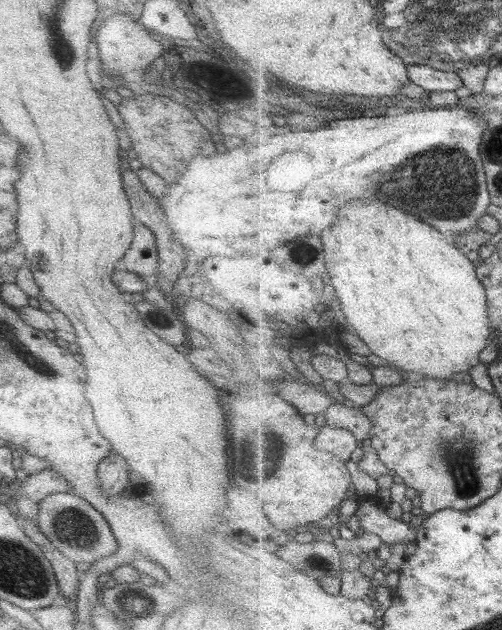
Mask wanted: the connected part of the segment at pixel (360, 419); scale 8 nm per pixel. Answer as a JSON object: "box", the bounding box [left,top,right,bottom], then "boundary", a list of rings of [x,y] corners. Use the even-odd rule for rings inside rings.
{"box":[325,404,373,443],"boundary":[[[335,404],[325,414],[327,425],[351,431],[360,443],[369,439],[373,423],[371,418],[361,412],[360,407],[345,407],[343,404]]]}

